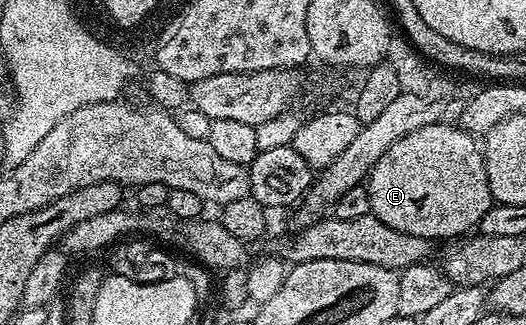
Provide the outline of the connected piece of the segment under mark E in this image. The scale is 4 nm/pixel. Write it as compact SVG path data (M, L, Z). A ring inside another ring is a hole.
M440 120L401 136L367 175L371 213L397 232L436 240L455 240L478 227L493 199L480 143L462 126Z

